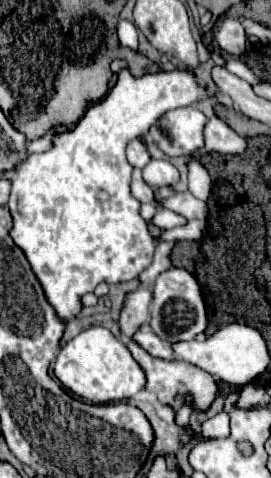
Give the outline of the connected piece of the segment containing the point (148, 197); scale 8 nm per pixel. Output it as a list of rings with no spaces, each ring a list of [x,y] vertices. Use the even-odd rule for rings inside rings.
[[[134,168],[132,173],[132,195],[142,203],[152,203],[154,201],[154,191],[146,185],[139,168]]]

